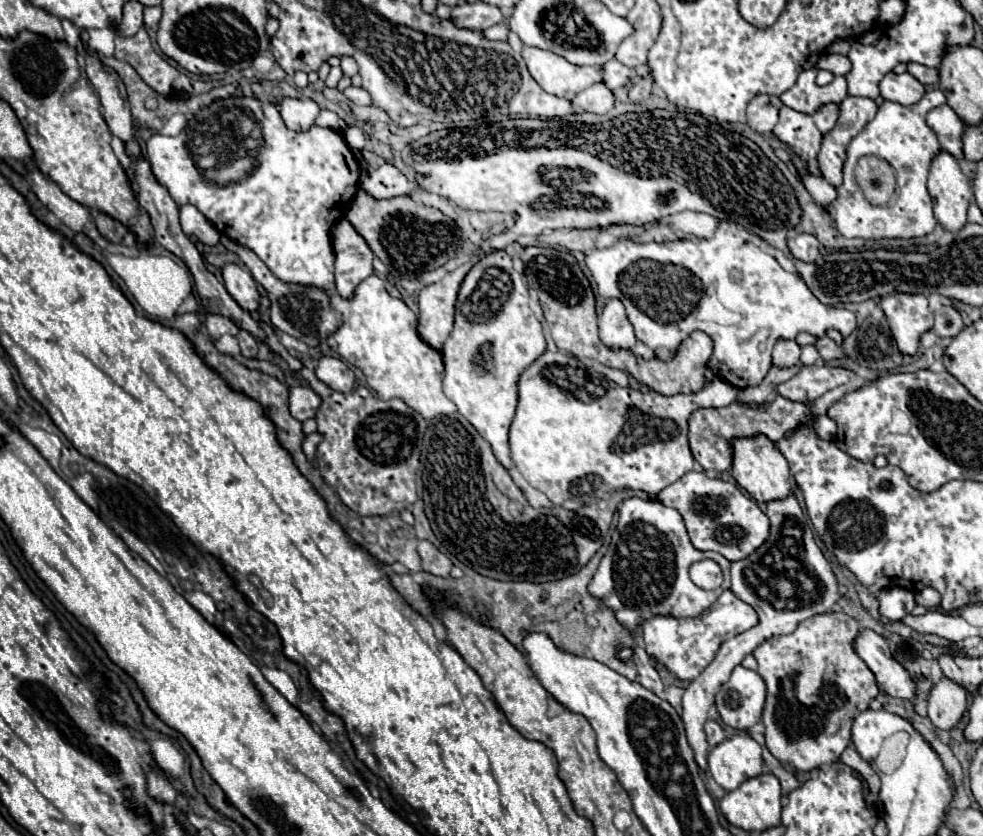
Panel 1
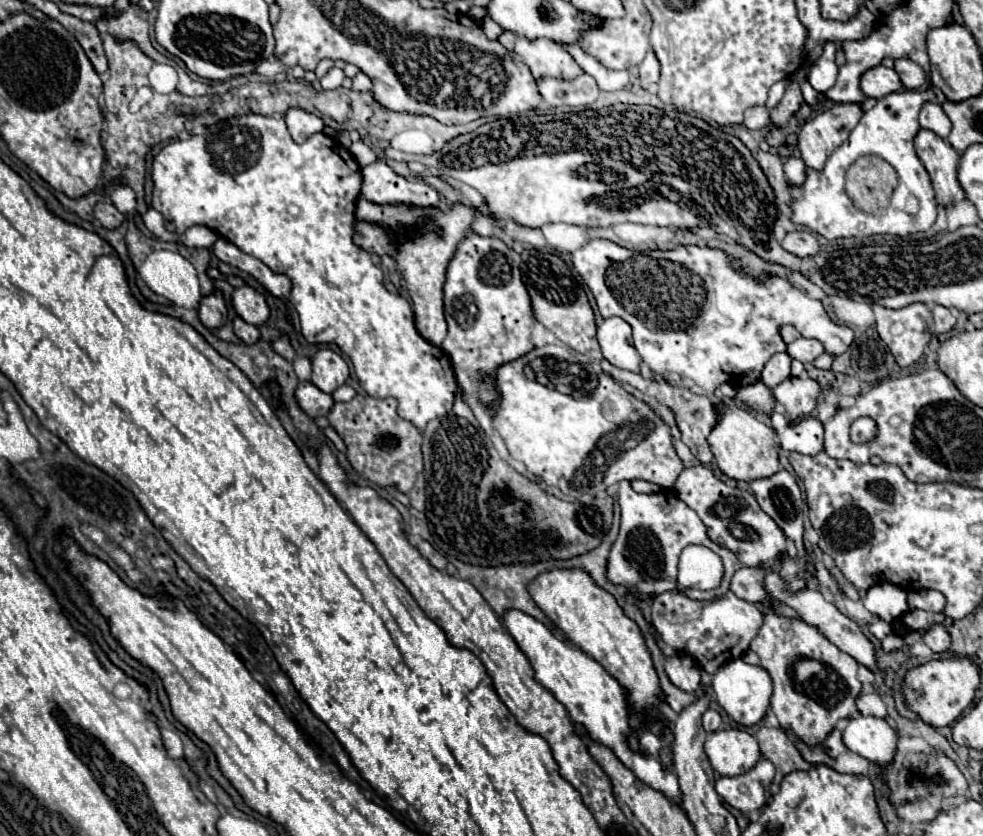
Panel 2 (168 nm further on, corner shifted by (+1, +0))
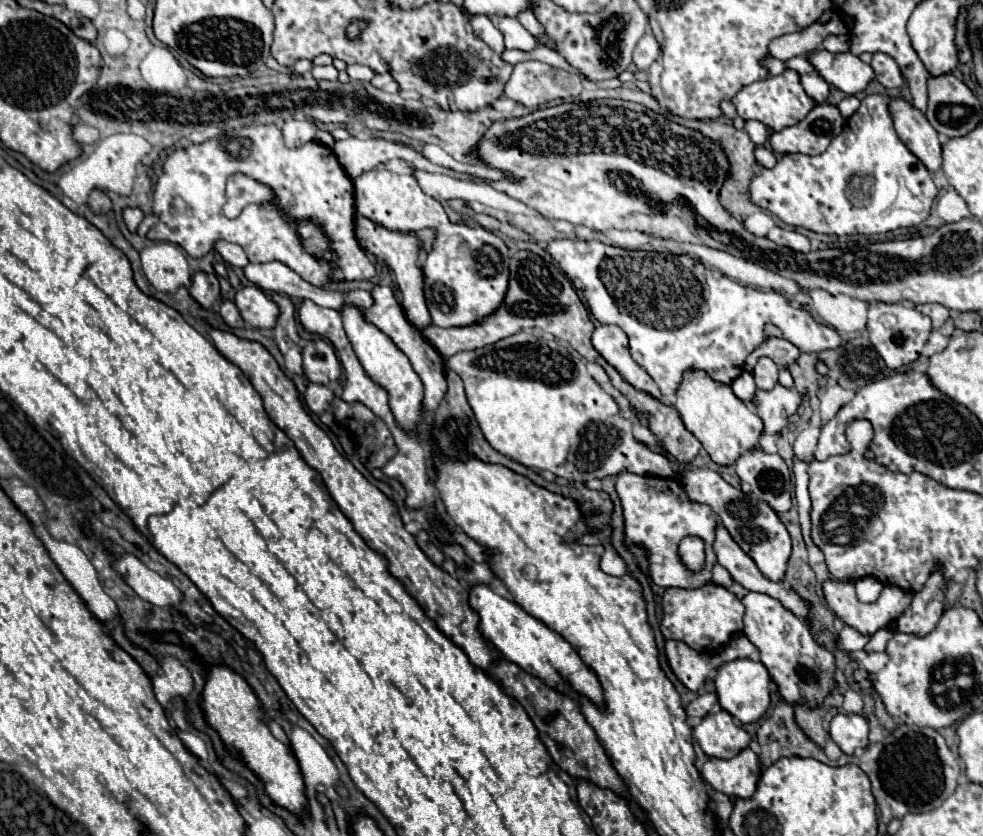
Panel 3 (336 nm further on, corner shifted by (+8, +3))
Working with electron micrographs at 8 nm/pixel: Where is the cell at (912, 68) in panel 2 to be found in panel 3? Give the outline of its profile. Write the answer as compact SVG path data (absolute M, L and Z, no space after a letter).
M873 54L871 66L875 70L875 78L887 88L899 88L905 84L905 76L901 74L901 68L897 66L897 62L889 56L889 54Z

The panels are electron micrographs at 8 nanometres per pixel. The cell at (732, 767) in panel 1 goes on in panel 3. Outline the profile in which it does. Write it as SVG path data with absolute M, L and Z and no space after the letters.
M729 712L707 714L701 724L695 726L693 738L709 758L729 760L735 758L743 748L749 746L749 734L733 722Z

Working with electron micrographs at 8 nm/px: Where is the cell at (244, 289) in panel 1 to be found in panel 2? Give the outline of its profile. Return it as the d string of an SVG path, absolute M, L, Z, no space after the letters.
M244 285L244 287L238 287L234 291L234 297L232 297L232 303L234 303L234 309L236 313L250 325L262 325L268 321L270 317L270 309L268 309L268 303L264 299L262 293L258 293L256 289Z

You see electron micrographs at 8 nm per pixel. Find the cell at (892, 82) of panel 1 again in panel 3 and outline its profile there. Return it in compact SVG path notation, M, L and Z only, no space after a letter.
M821 50L811 54L809 60L825 82L851 96L863 92L869 86L869 82L875 78L873 68L865 64L859 56L853 56L849 52L831 54L827 50Z

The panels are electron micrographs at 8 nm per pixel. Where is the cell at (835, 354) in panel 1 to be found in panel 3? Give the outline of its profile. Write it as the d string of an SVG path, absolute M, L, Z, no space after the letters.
M767 338L755 352L751 352L747 356L747 368L745 370L751 372L757 358L761 358L761 356L769 356L777 366L789 366L799 358L799 354L801 354L801 350L795 344L791 344L789 340L785 340L785 338Z

